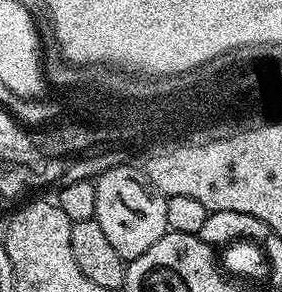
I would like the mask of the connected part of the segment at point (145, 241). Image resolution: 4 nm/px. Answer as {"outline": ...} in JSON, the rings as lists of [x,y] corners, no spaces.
{"outline":[[[133,165],[110,167],[94,179],[97,192],[94,220],[101,224],[101,229],[105,231],[109,244],[113,244],[113,248],[116,249],[117,256],[125,260],[145,256],[145,252],[149,252],[149,248],[153,248],[153,244],[157,244],[157,240],[161,240],[161,236],[169,232],[165,220],[167,198],[158,192],[152,192],[145,181],[144,171],[142,174]]]}

